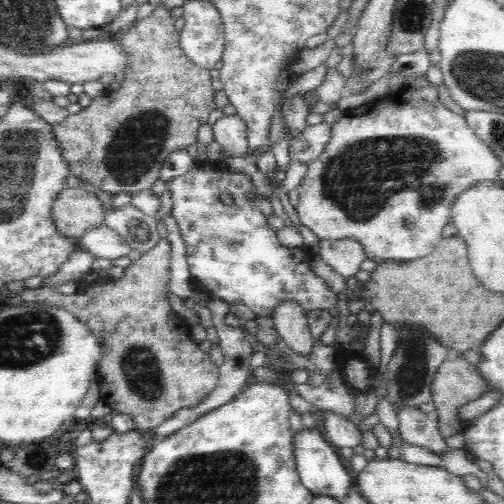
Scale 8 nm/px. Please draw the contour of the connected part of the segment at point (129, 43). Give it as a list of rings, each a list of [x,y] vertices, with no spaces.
[[[160,4],[154,8],[151,14],[137,20],[134,24],[119,33],[119,43],[123,46],[125,52],[129,54],[129,67],[123,72],[125,75],[120,88],[115,91],[107,89],[103,98],[93,100],[87,108],[82,109],[77,114],[69,115],[68,118],[64,119],[64,122],[56,123],[56,126],[52,126],[52,131],[54,131],[56,140],[60,143],[64,160],[68,163],[71,174],[78,176],[85,183],[102,189],[104,192],[109,192],[113,196],[118,194],[118,192],[130,192],[133,194],[134,192],[144,190],[144,188],[152,188],[154,182],[158,180],[164,158],[171,152],[184,150],[191,144],[195,144],[200,126],[208,123],[212,112],[217,109],[214,102],[216,91],[212,87],[210,71],[200,68],[185,55],[179,41],[181,31],[174,26],[175,20],[176,18],[172,16],[171,9]]]

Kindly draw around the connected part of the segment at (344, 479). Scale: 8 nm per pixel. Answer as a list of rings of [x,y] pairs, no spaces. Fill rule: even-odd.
[[[302,425],[297,433],[292,434],[292,453],[294,453],[299,480],[313,495],[332,496],[341,501],[354,485],[354,481],[346,471],[347,464],[340,461],[336,450],[324,439],[319,426],[305,428]]]

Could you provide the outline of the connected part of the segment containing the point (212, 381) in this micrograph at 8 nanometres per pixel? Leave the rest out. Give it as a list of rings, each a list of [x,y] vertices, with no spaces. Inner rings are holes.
[[[161,238],[156,246],[140,259],[132,261],[125,268],[125,274],[119,280],[102,275],[101,281],[80,288],[76,293],[64,294],[48,284],[35,289],[27,289],[19,294],[22,304],[50,305],[66,310],[76,319],[90,328],[91,334],[101,347],[97,382],[101,399],[112,409],[112,413],[122,413],[134,417],[135,428],[140,431],[160,426],[182,408],[197,406],[216,389],[219,380],[219,368],[210,360],[208,352],[192,340],[190,324],[176,313],[168,301],[168,276],[170,276],[170,243]]]

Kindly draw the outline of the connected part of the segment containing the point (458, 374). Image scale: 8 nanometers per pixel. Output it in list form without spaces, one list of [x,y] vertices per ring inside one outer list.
[[[452,356],[438,368],[436,378],[432,381],[432,401],[436,405],[436,417],[439,420],[439,432],[444,438],[461,432],[464,422],[459,418],[459,410],[465,404],[479,399],[491,387],[482,377],[478,366],[468,363],[463,358]]]

